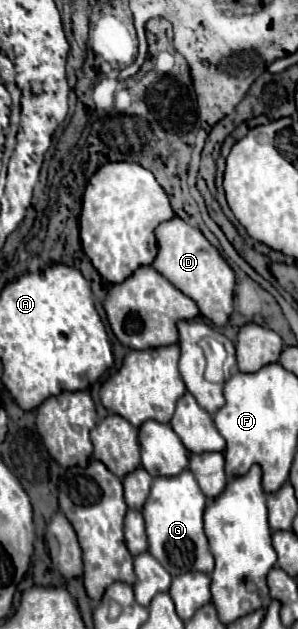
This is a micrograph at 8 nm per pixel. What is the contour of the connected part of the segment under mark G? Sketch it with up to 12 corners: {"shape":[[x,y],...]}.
{"shape":[[193,472],[155,478],[149,554],[179,576],[213,572],[207,498]]}

